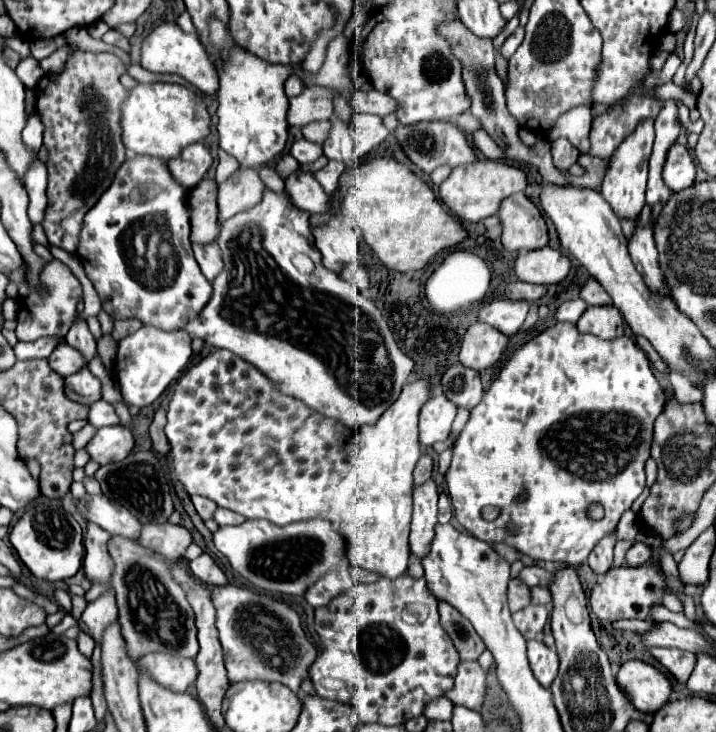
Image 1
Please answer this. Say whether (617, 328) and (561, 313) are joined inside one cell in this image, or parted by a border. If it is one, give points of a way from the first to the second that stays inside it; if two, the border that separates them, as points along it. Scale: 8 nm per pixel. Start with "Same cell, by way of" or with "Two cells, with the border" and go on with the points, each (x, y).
Two cells, with the border (575, 323), (580, 319), (580, 316), (582, 316), (584, 310), (586, 310), (587, 307)

